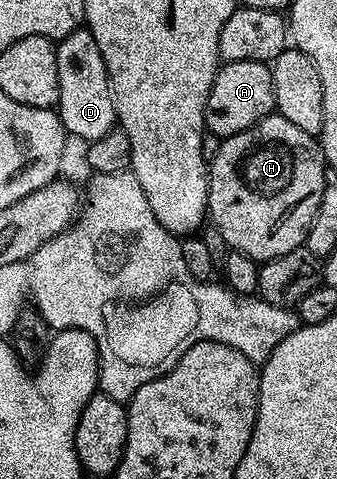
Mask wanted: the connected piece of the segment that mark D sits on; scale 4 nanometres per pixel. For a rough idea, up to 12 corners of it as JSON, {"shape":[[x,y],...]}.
{"shape":[[86,28],[58,39],[57,113],[83,144],[116,129],[107,65]]}

